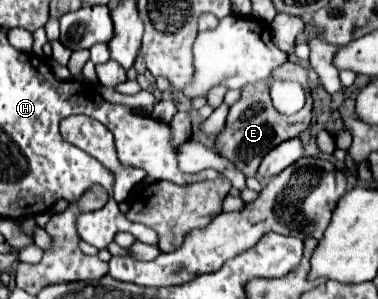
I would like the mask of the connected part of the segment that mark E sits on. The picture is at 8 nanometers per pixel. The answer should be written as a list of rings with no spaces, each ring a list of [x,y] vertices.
[[[284,63],[280,65],[280,69],[276,69],[274,73],[276,79],[290,79],[290,81],[298,81],[304,89],[306,89],[306,105],[296,113],[296,115],[282,115],[272,107],[270,95],[266,91],[266,85],[246,85],[242,89],[240,99],[230,107],[228,119],[226,119],[226,127],[220,133],[220,137],[216,137],[216,151],[230,159],[246,177],[254,177],[264,155],[274,149],[276,145],[280,145],[286,139],[298,137],[302,131],[306,131],[310,127],[310,119],[312,119],[312,95],[310,95],[310,85],[308,85],[308,77],[306,77],[306,69],[300,63]]]

